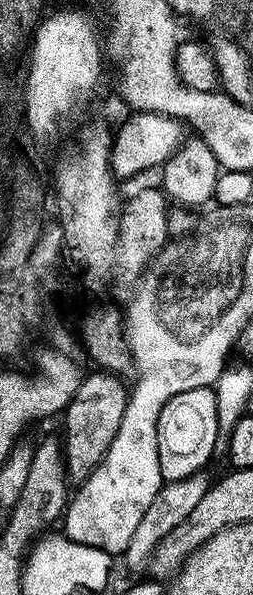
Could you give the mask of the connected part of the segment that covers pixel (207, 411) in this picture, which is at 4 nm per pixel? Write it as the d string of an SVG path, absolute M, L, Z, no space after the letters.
M202 386L193 388L189 392L181 392L161 408L161 416L157 420L157 452L159 453L159 463L161 464L161 476L164 483L176 482L182 478L188 478L200 473L204 469L210 458L216 457L214 444L218 436L217 400L212 387Z

